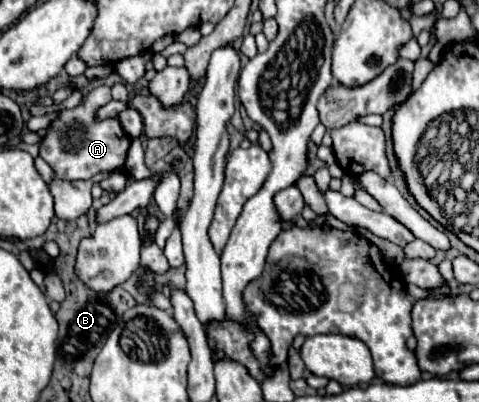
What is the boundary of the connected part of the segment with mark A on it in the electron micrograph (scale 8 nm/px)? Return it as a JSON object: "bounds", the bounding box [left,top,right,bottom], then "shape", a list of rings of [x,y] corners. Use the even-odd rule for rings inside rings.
{"bounds":[40,85,130,179],"shape":[[[98,85],[96,89],[88,91],[74,109],[60,109],[58,117],[48,125],[48,131],[40,141],[40,157],[54,169],[58,179],[90,179],[100,171],[114,171],[124,167],[130,137],[124,133],[116,117],[102,121],[96,119],[96,111],[108,101],[112,101],[110,87]]]}

